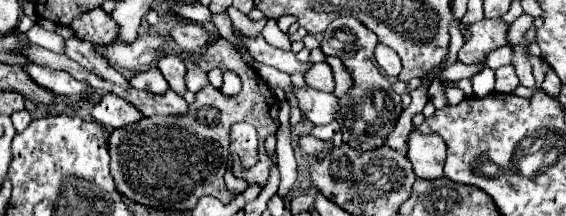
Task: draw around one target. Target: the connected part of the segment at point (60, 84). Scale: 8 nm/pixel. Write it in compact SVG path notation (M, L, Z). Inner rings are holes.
M27 62L21 68L23 68L23 72L27 72L31 76L31 80L35 84L39 84L45 90L51 90L53 94L81 94L87 90L85 84L79 84L73 76L67 76L67 72L47 70L33 62Z

